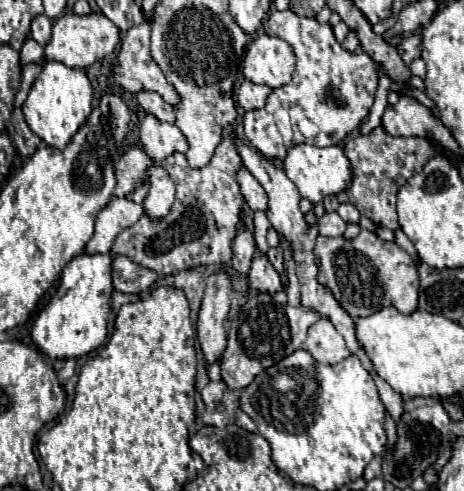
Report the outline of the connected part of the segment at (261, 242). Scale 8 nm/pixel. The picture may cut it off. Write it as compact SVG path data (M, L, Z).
M255 212L255 242L263 254L269 250L269 244L267 244L267 230L269 228L271 228L271 222L267 220L267 216L263 212Z

